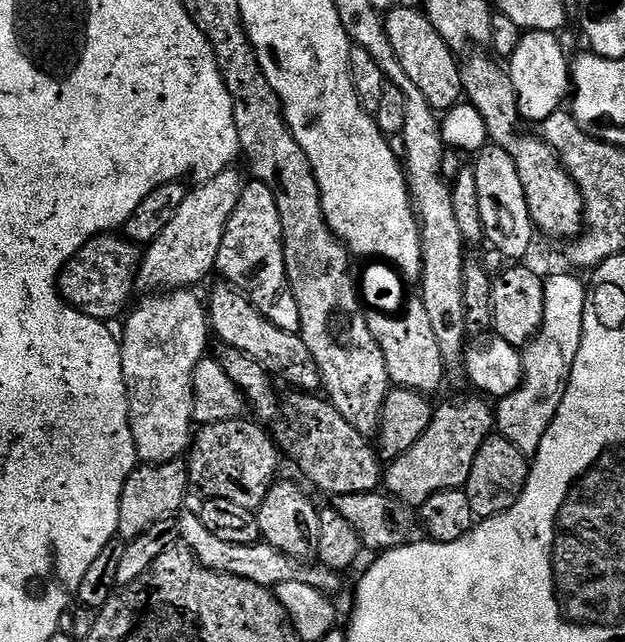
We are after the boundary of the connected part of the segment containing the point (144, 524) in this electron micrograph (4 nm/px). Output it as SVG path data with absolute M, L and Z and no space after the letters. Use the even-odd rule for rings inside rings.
M183 459L165 464L141 463L126 478L118 506L118 536L127 542L146 534L154 522L171 520L185 507L184 495L190 492L188 466Z

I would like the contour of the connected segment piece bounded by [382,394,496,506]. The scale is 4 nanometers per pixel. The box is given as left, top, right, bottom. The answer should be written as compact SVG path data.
M471 395L441 408L439 405L433 411L430 426L426 426L426 434L422 434L406 454L383 469L382 484L387 495L406 505L419 506L442 490L463 489L470 478L470 469L474 467L474 458L478 458L478 450L484 441L493 435L496 422L493 405L483 395Z

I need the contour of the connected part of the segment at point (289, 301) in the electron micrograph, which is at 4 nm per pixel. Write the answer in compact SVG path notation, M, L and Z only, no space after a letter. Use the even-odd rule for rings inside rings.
M254 179L245 183L240 201L236 203L234 214L226 226L215 271L221 272L224 275L221 277L232 287L247 294L257 310L270 322L274 322L274 326L287 332L299 333L298 302L294 302L284 261L282 218L278 218L278 202L274 202L270 186Z

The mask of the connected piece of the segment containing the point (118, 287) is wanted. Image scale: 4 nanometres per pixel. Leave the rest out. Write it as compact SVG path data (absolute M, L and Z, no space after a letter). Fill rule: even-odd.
M123 235L96 236L86 242L86 246L82 246L82 250L74 254L74 258L64 263L58 281L60 297L84 316L105 322L116 319L119 321L129 307L128 299L132 296L132 287L137 287L141 259L141 249Z

